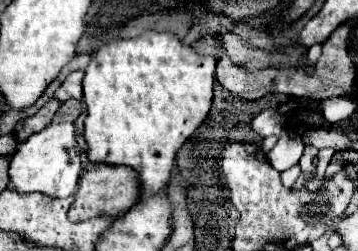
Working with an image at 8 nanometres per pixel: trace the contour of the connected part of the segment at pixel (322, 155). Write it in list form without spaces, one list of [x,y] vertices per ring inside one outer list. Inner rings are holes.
[[[323,148],[323,150],[319,150],[319,154],[317,154],[317,160],[319,160],[319,162],[317,162],[317,172],[319,172],[319,174],[325,172],[329,160],[333,158],[333,154],[335,154],[333,148]]]

